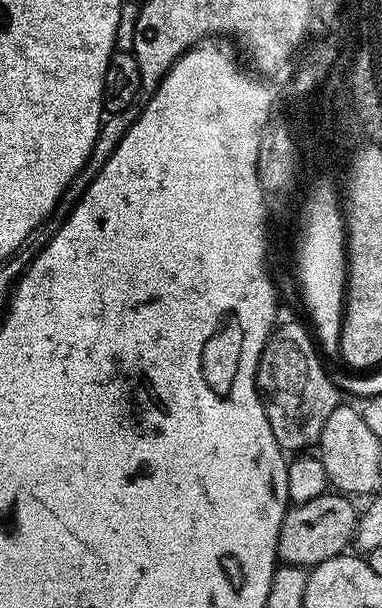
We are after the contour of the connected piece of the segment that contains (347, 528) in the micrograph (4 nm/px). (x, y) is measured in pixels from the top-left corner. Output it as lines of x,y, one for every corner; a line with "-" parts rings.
325,492
305,503
289,505
284,513
282,528
278,532
277,559
289,566
311,568
345,553
356,537
358,506
351,497
339,492

